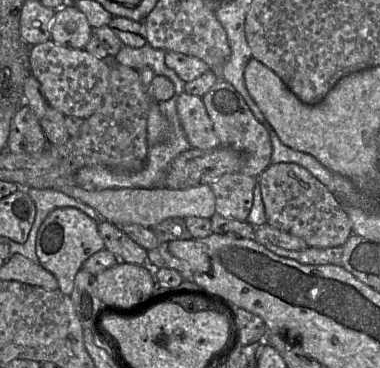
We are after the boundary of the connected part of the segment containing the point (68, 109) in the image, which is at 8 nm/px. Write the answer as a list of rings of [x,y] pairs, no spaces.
[[[53,40],[30,48],[30,73],[40,83],[42,94],[50,107],[63,115],[83,120],[94,115],[102,106],[109,83],[110,62],[98,59],[86,49],[60,46]]]

